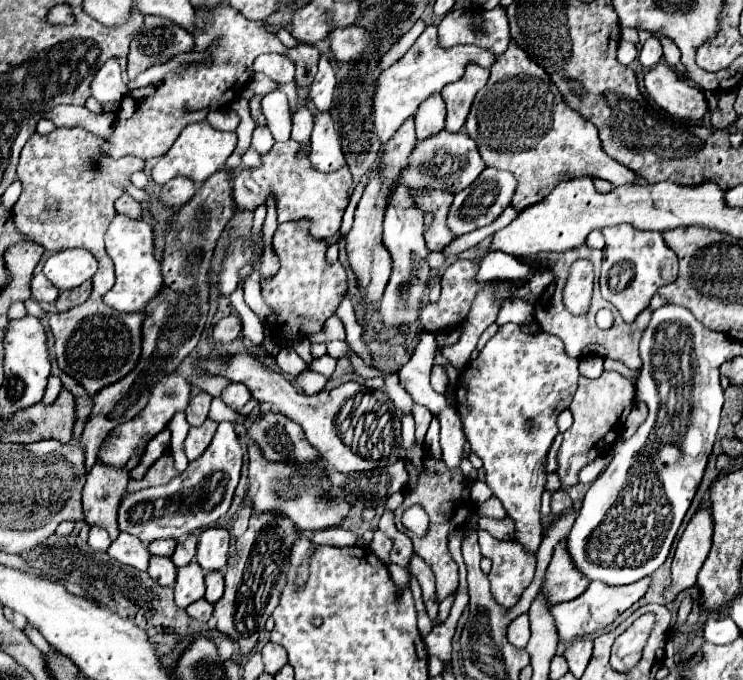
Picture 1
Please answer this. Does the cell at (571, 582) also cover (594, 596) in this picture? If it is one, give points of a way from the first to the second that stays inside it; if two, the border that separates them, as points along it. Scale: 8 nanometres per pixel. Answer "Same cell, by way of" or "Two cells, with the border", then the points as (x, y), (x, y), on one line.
Two cells, with the border (550, 608), (556, 604), (569, 602), (574, 600), (574, 598), (580, 597), (580, 594), (583, 594), (588, 589), (590, 581)

